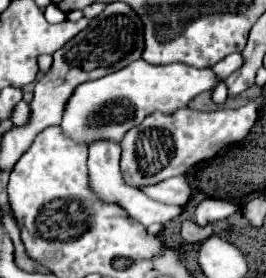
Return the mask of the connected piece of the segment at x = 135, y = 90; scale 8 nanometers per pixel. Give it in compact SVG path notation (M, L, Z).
M136 60L114 74L80 84L66 104L60 126L66 136L76 142L90 144L98 138L122 140L132 126L140 124L152 112L158 110L162 114L174 114L176 110L186 108L198 94L214 90L218 82L220 78L212 72L212 68L194 68L188 64L152 66L144 60Z

